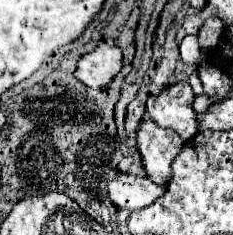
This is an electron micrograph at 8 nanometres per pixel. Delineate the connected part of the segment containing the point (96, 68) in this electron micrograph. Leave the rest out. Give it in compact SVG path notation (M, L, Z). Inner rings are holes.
M98 41L92 53L86 53L78 59L74 77L92 89L106 87L114 75L122 69L122 51L118 45L108 45Z

